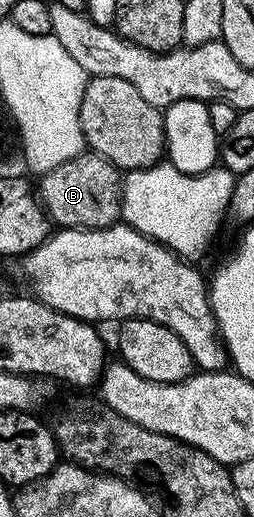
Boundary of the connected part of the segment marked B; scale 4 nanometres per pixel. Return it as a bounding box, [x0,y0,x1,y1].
[37,151,123,229]

